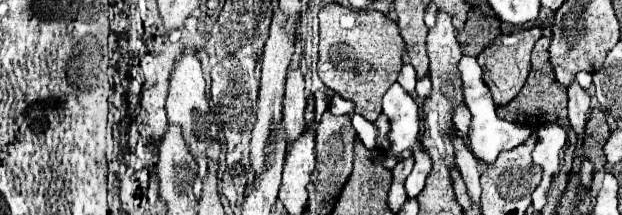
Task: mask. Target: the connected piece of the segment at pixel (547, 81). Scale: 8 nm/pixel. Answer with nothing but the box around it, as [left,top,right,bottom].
[498,37,568,127]

